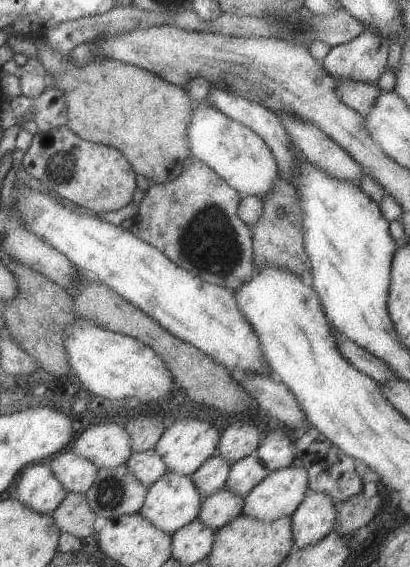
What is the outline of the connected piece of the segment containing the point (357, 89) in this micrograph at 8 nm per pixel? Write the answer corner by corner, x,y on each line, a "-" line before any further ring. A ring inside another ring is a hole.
345,80
337,82
338,87
336,91
340,94
342,102
364,117
369,115
381,92
376,83
360,83

